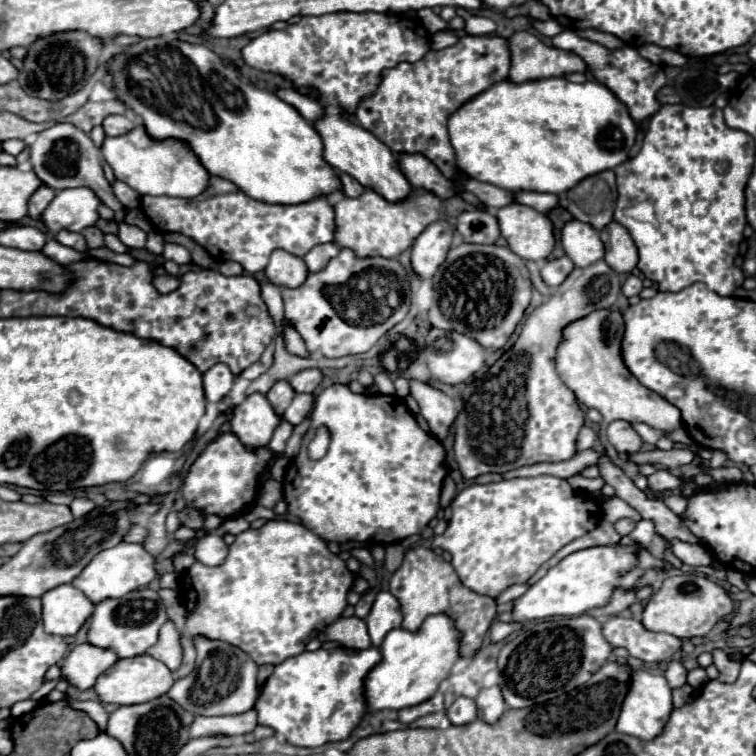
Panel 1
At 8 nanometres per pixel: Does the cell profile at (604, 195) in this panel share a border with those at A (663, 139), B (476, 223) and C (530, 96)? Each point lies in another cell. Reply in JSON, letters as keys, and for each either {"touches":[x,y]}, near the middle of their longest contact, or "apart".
{"A":{"touches":[616,192]},"B":"apart","C":{"touches":[585,178]}}

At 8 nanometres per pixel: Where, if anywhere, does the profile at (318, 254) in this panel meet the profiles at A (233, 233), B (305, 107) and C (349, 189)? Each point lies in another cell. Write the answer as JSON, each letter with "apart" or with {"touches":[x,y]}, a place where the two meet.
{"A":{"touches":[318,244]},"B":"apart","C":"apart"}

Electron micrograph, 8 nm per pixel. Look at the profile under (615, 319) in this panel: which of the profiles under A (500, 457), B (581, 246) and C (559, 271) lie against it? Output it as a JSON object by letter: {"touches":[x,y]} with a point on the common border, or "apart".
{"A":{"touches":[558,347]},"B":"apart","C":"apart"}

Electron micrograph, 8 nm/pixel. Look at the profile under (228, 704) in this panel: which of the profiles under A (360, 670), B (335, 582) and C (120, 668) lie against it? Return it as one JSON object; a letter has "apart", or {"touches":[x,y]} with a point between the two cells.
{"A":{"touches":[257,697]},"B":{"touches":[229,644]},"C":{"touches":[171,686]}}

